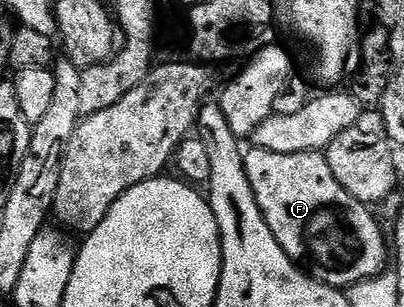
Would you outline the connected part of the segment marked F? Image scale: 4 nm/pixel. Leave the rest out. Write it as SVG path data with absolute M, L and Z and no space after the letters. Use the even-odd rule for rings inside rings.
M251 146L242 160L272 237L290 259L308 268L311 279L349 289L387 270L388 239L382 236L377 217L336 181L323 152L268 153L268 149Z

